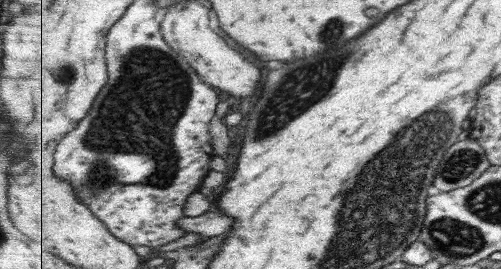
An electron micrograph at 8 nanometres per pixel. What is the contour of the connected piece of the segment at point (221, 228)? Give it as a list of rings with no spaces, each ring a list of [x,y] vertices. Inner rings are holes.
[[[215,208],[197,217],[185,216],[183,220],[178,220],[179,228],[185,229],[185,232],[201,234],[203,238],[228,234],[233,224],[235,224],[235,218]]]

